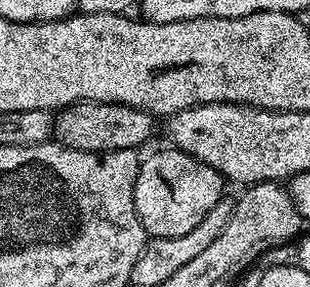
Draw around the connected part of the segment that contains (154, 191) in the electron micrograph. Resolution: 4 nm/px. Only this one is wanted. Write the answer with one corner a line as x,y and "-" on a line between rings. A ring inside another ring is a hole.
165,146
162,152
153,152
141,160
141,168
135,178
135,214
139,214
139,222
149,238
179,238
183,234
195,230
207,214
226,195
227,181
219,175
207,162
199,162
191,158
191,154
181,152
172,146

